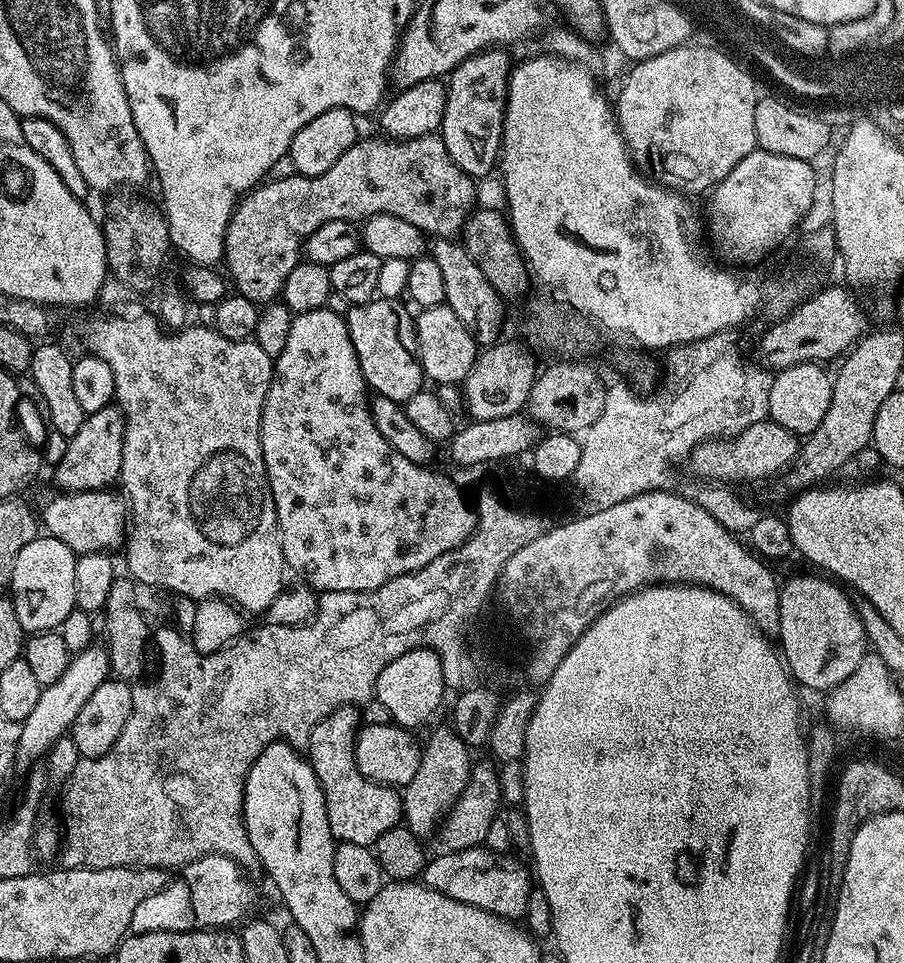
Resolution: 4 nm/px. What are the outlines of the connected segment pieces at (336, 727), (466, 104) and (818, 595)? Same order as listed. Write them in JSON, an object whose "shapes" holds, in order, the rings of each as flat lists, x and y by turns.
{"shapes":[[[355,707,334,710,314,726,308,739,306,759,311,764,326,802,326,818,337,841,358,846,372,846,386,830,397,827,402,820,402,796,395,787,367,780,358,770,354,758,356,733,362,721]],[[503,47,486,48,467,56,447,77,446,110,438,133,450,158,467,176,493,175,504,135,504,107,508,101,508,78,514,67]],[[820,574,812,575,816,576,792,576,780,584,778,648,797,685,831,690,850,678,862,662,866,637,853,597,839,583]]]}

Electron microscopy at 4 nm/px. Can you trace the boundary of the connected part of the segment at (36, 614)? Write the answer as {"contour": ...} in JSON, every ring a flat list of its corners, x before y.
{"contour":[[37,534,34,542,18,550,18,558,12,563,10,577,10,599,22,622,25,633,51,632,59,629,61,622,76,607,74,598,74,566,77,553,58,542,58,538,47,534]]}

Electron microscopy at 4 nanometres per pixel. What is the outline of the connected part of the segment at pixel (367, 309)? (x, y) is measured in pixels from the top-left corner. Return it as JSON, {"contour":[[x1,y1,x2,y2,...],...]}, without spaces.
{"contour":[[377,298,369,304,351,305,346,319,364,383,375,395,394,398,394,402,404,405,422,391,426,377,420,355,416,352,416,321,413,313,408,313,402,305,400,300]]}

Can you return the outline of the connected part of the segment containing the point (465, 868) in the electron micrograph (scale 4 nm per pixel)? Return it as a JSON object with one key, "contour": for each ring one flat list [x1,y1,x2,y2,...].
{"contour":[[483,846,478,848,464,848,461,852,441,851,441,856,436,856,427,861,422,873,422,882,430,890,436,890,446,898,454,898,454,902,466,902,466,906,478,906,490,914,500,916,504,920,513,922,523,921,526,902,531,894,534,884,530,879,530,872,519,864,517,857,512,854,491,852]]}

